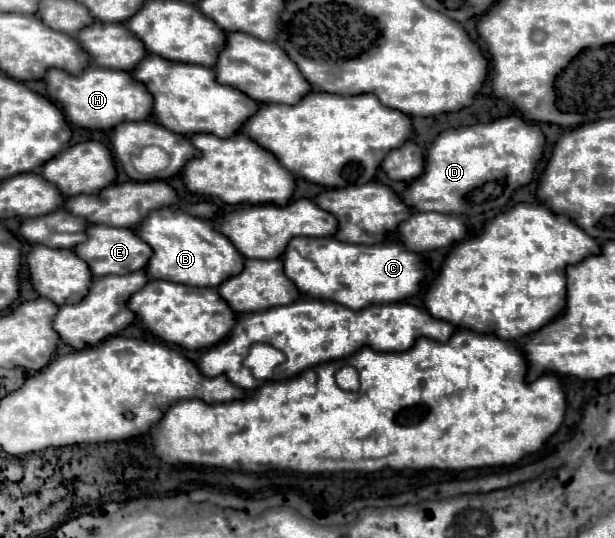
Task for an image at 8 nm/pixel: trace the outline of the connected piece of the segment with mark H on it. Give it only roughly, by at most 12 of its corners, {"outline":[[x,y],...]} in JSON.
{"outline":[[47,69],[47,97],[83,129],[151,115],[127,71]]}

